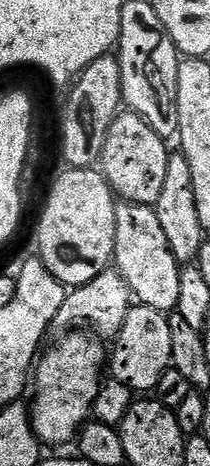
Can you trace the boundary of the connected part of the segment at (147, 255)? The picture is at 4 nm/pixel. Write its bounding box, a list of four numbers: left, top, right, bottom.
[113,202,183,313]

